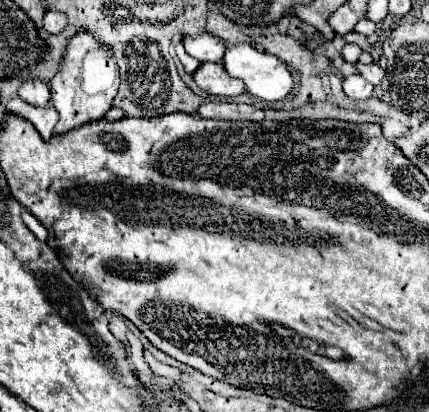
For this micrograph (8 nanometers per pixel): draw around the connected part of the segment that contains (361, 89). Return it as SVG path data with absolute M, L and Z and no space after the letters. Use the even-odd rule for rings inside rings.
M351 74L343 80L343 90L349 98L353 100L365 100L371 96L373 92L373 84L369 84L367 80L363 80L363 76L357 76L357 74Z

